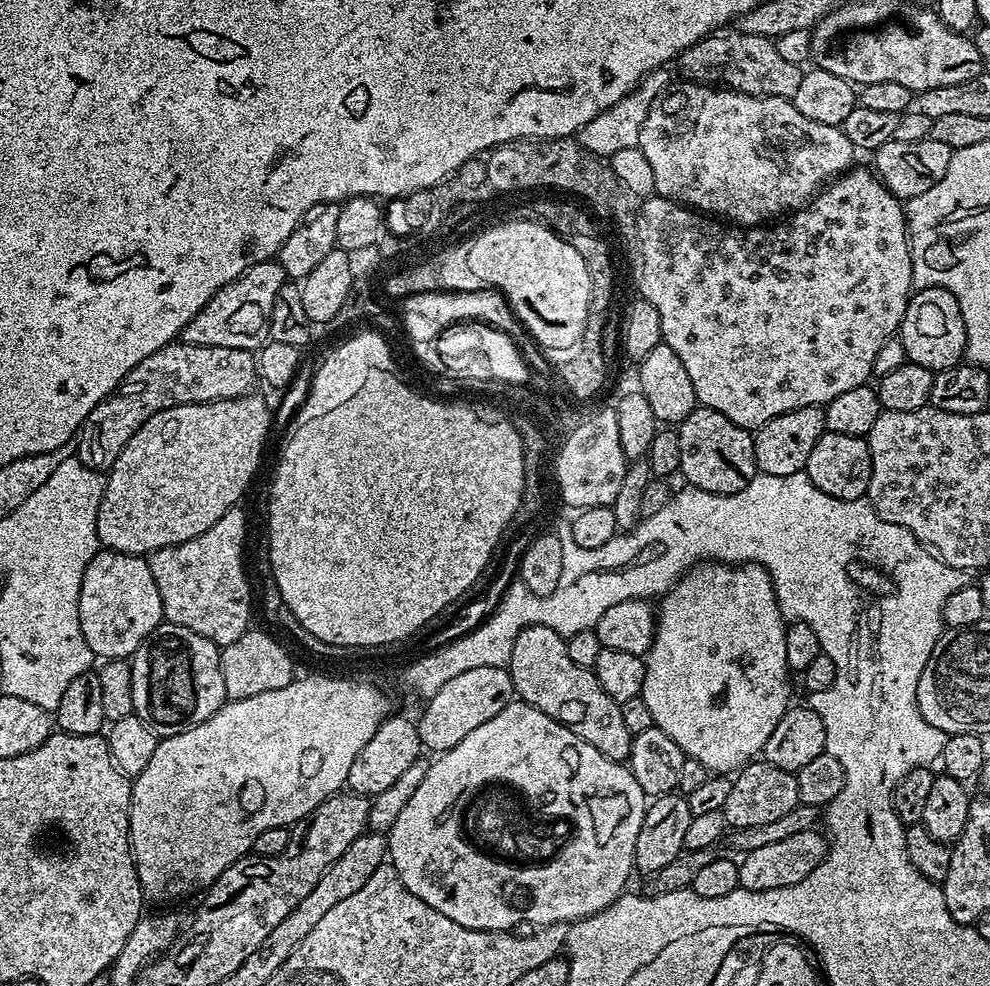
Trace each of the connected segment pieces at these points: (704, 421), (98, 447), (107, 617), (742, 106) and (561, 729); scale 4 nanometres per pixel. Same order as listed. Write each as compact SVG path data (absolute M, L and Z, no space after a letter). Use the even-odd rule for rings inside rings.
M698 406L678 425L678 446L682 450L682 462L679 475L685 476L687 483L698 490L706 490L714 494L738 494L738 490L746 487L758 475L754 458L754 436L751 431L726 418L726 414L718 414L718 410L710 410Z
M179 342L167 344L162 350L154 350L150 358L142 358L142 362L128 372L128 377L105 400L98 402L94 410L90 410L75 437L74 455L87 468L107 470L146 418L170 406L233 400L249 395L253 391L252 383L257 383L257 380L256 357L246 350Z
M97 551L95 558L82 574L82 586L78 598L78 614L86 646L90 646L93 657L104 660L122 660L135 656L138 646L164 620L162 598L158 586L154 586L154 574L150 574L147 559L121 552Z
M680 82L680 85L675 88L676 85L665 92L659 100L652 103L650 114L646 114L646 122L642 122L642 134L638 146L642 150L642 154L646 154L646 162L650 162L650 167L654 170L655 195L665 196L667 200L674 200L677 204L683 204L685 208L691 208L701 214L711 214L713 217L723 218L736 226L760 226L765 222L775 221L795 209L803 208L825 184L835 180L837 176L853 167L854 149L850 138L846 138L843 127L826 126L822 122L814 122L812 119L804 117L803 114L798 114L791 99L783 100L777 96L751 96L734 92L731 88L723 86L691 82Z
M513 699L490 722L482 722L458 746L439 753L429 763L426 776L402 814L386 835L388 860L410 894L422 898L426 906L434 906L438 914L446 914L450 922L479 932L506 932L515 929L516 920L529 920L532 926L575 922L609 908L625 891L628 875L634 872L634 846L638 830L642 830L646 797L627 763L606 758L590 742L582 742L566 726L542 714L523 700ZM504 796L536 804L536 814L564 812L580 824L580 836L560 852L556 864L543 867L532 862L529 868L519 868L504 860L495 860L496 820L492 811Z

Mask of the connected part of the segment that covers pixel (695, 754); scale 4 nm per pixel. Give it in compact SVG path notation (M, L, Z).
M701 562L695 568L689 568L681 576L673 588L665 592L658 604L656 613L656 636L647 656L644 657L644 681L641 696L650 709L650 716L655 727L661 728L684 751L685 757L702 762L709 774L732 774L744 767L753 758L759 757L766 746L766 738L774 734L774 726L782 718L784 711L790 707L788 700L788 676L790 669L786 662L786 634L772 624L768 624L772 612L777 611L776 595L772 579L766 569L760 564L721 564L719 562Z

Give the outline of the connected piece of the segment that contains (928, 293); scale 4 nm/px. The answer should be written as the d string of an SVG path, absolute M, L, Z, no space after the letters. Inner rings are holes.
M921 288L908 298L906 314L898 329L898 339L904 347L904 355L918 366L926 366L933 374L955 368L965 359L968 351L966 322L962 322L962 310L958 298L945 288Z

